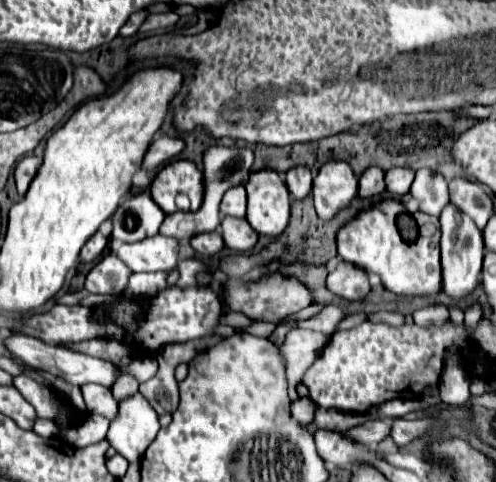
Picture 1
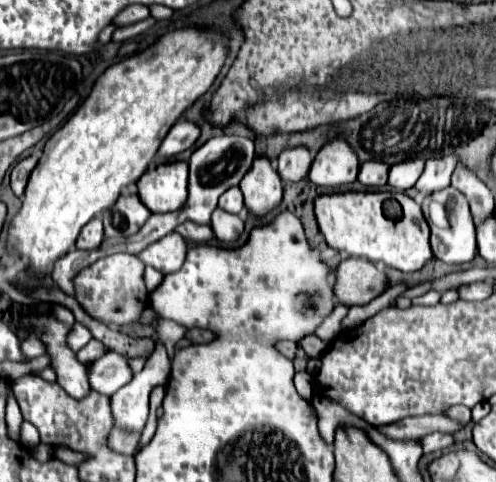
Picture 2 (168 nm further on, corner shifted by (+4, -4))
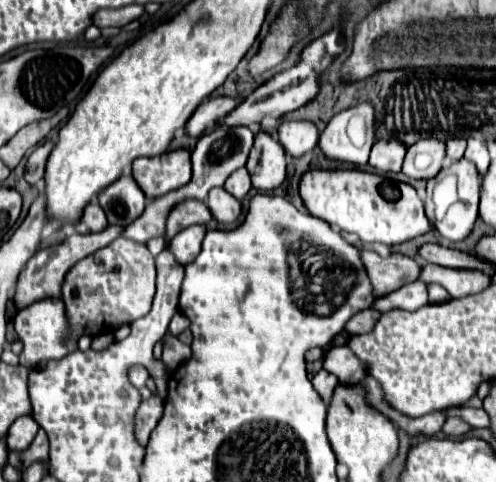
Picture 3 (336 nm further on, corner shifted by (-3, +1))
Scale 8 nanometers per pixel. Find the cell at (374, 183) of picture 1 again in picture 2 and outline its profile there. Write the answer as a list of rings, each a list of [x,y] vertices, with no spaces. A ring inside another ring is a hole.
[[[365,161],[359,169],[359,181],[367,187],[383,187],[387,183],[389,165],[383,161]]]

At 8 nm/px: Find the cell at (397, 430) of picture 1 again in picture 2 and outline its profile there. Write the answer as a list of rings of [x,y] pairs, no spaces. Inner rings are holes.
[[[429,433],[421,439],[423,443],[423,451],[431,453],[431,451],[439,451],[439,449],[447,449],[453,445],[453,435],[445,435],[445,433]]]

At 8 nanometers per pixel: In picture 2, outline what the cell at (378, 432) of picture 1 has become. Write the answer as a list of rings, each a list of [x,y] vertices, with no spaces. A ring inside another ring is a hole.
[[[421,415],[421,417],[407,417],[393,425],[381,427],[385,435],[393,435],[393,439],[421,439],[433,431],[443,433],[457,433],[465,425],[447,417],[447,415]]]

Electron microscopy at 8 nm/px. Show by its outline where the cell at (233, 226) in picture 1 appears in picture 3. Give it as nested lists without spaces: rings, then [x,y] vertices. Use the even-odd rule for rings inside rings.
[[[214,188],[210,192],[208,208],[210,208],[212,216],[222,224],[236,222],[238,216],[242,214],[242,204],[236,198],[232,198],[224,188]]]

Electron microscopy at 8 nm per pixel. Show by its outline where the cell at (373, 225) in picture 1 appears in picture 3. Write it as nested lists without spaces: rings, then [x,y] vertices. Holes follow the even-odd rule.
[[[310,170],[302,176],[300,180],[300,196],[310,210],[312,216],[328,222],[332,228],[342,230],[342,232],[352,232],[360,238],[364,244],[380,242],[380,244],[402,244],[412,238],[418,238],[422,234],[428,234],[432,230],[432,224],[428,222],[424,214],[424,204],[416,190],[410,184],[394,184],[394,200],[386,200],[380,194],[380,186],[384,184],[384,178],[378,174],[368,174],[368,172],[358,172],[358,170]]]

